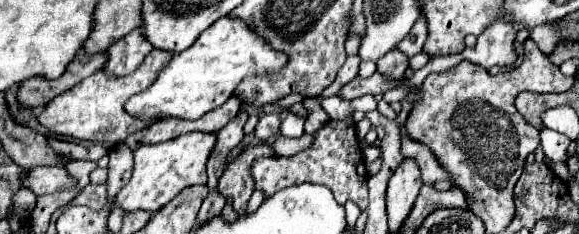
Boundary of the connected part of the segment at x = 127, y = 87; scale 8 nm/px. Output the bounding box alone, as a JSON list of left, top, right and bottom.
[38,50,174,148]

